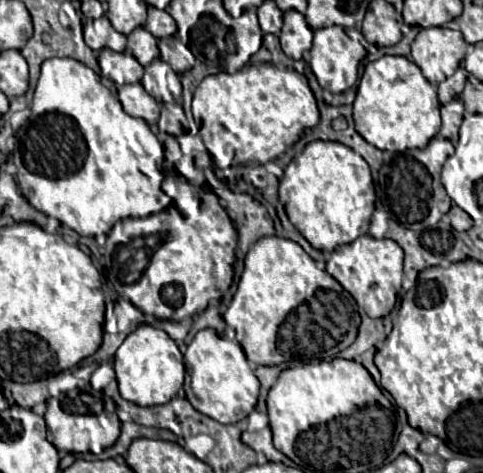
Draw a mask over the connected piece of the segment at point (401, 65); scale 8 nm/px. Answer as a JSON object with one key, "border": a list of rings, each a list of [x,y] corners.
{"border":[[[385,55],[365,65],[353,103],[357,133],[381,151],[407,151],[425,147],[441,127],[437,89],[423,77],[421,69],[404,56]]]}

